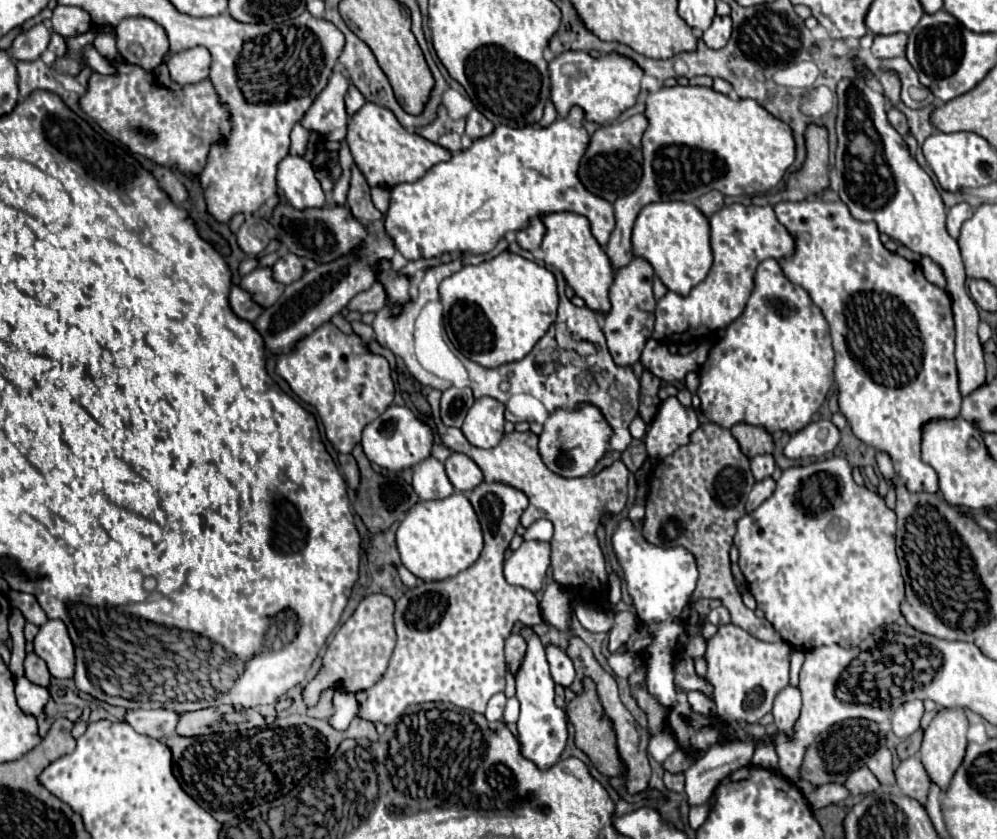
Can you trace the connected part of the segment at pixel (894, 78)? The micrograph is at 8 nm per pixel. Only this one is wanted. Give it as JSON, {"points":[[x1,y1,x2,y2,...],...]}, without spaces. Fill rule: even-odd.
{"points":[[883,68,883,72,879,74,879,84,883,88,883,94,889,98,891,104,895,104,901,96,901,80,899,80,899,74,893,72,893,70,887,70]]}

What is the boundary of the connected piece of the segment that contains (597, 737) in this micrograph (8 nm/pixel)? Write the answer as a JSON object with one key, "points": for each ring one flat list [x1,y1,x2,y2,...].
{"points":[[583,680,583,692,577,694,569,704,567,704,567,718,569,722,575,726,575,744,579,750,583,750,589,760,593,762,593,766,605,774,605,776,621,776,623,774,623,764,619,760,619,752,615,746,615,734,611,728,611,722,607,720,603,706,599,704,597,692,595,692,595,684,591,684,591,680]]}

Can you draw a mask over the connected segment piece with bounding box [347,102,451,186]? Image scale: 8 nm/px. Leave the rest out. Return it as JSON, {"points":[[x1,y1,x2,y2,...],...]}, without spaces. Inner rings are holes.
{"points":[[365,102,351,116,347,130,347,144,355,164,365,174,369,186,377,184,395,186,401,182,415,182,419,180,419,176,423,176,423,172,427,172,427,168,451,158,451,154,445,148,425,140,419,134,409,134,389,108,377,106,373,102]]}

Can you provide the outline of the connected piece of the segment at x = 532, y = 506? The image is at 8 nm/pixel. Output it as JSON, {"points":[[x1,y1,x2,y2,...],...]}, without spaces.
{"points":[[431,390,427,394,427,402,433,410,433,420,441,442,451,452,467,454,483,472,485,482,501,482,521,490,529,498,529,506,521,516,521,524,527,528,539,518,547,518,555,526,555,534,551,538,551,566,553,566,553,580,561,586,569,586,581,594,585,600,595,600,605,608,611,608,605,590,607,590,607,572,605,572,605,558,599,548,595,530,601,524,605,512,619,514,627,506,627,476,629,470,621,460,603,468,597,476,581,476,581,478,563,478,551,472,537,450,537,436,533,432,511,432,501,438,495,448,475,448,467,444,467,438,461,430,449,428,439,418,439,390]]}

